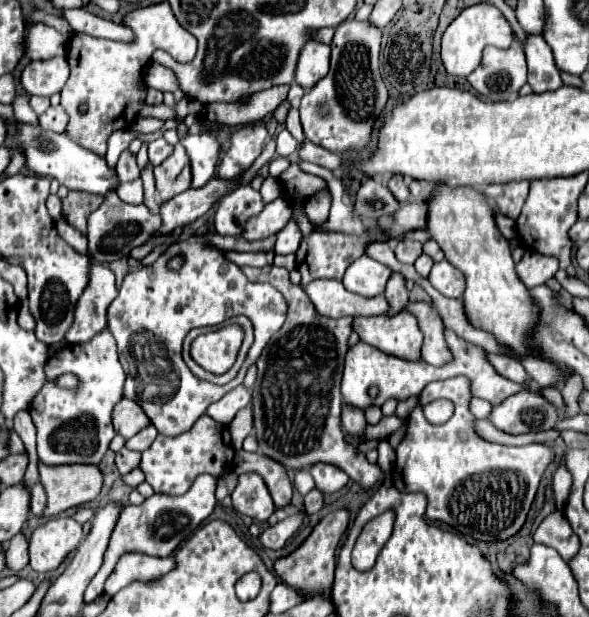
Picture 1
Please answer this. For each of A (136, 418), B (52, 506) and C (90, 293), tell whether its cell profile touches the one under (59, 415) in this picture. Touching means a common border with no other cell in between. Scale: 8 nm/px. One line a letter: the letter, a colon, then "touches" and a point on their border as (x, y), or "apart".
A: touches (111, 415)
B: touches (67, 464)
C: touches (86, 341)

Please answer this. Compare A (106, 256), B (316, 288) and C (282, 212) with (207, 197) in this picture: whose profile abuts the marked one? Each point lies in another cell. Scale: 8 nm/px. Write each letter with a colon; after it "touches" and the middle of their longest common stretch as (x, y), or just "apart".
A: touches (158, 227)
B: apart
C: apart

